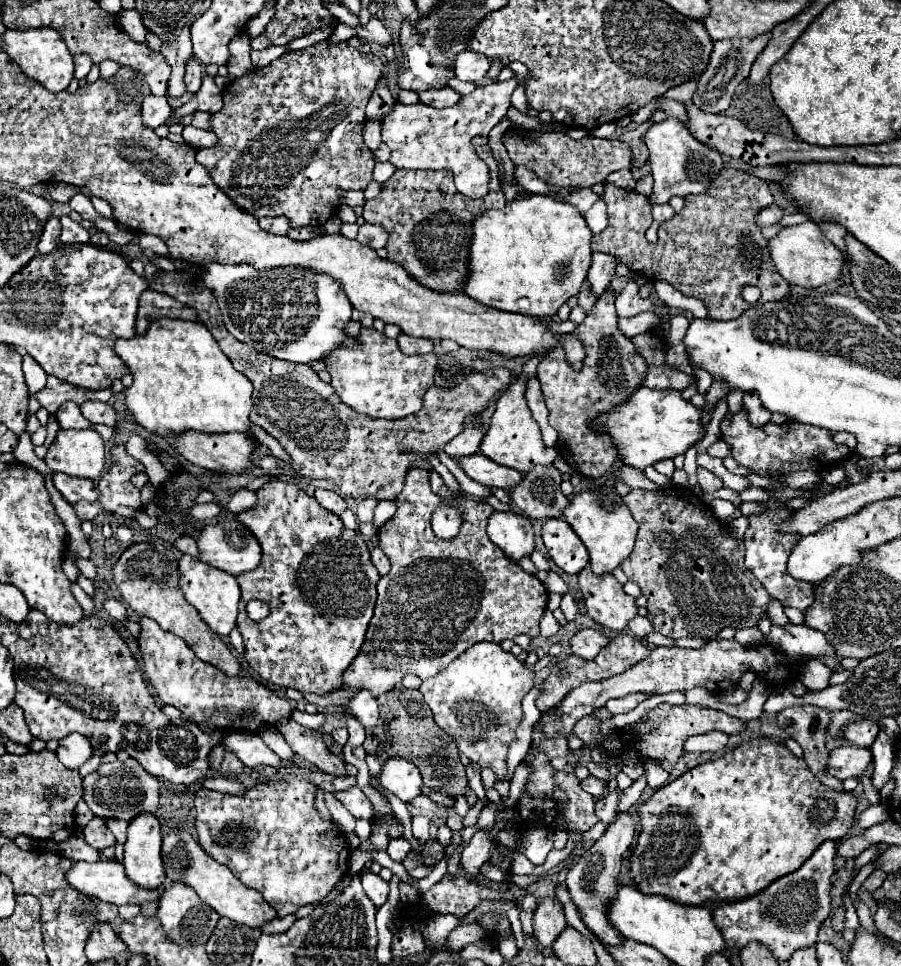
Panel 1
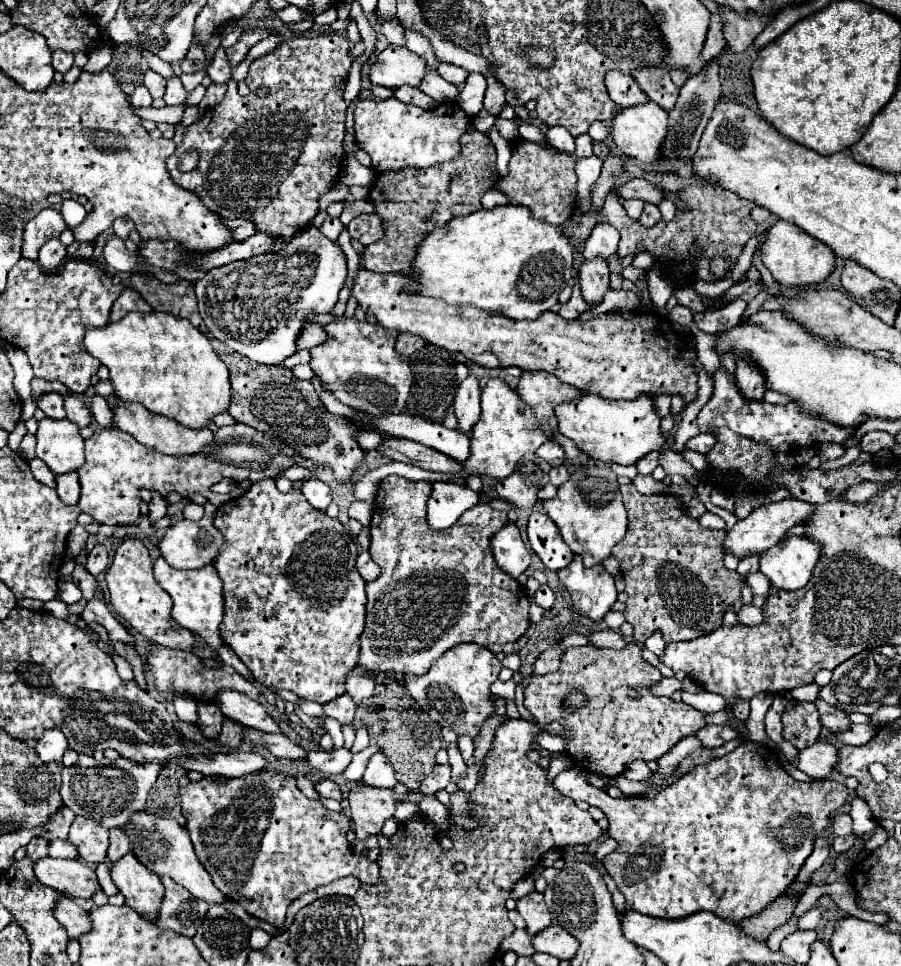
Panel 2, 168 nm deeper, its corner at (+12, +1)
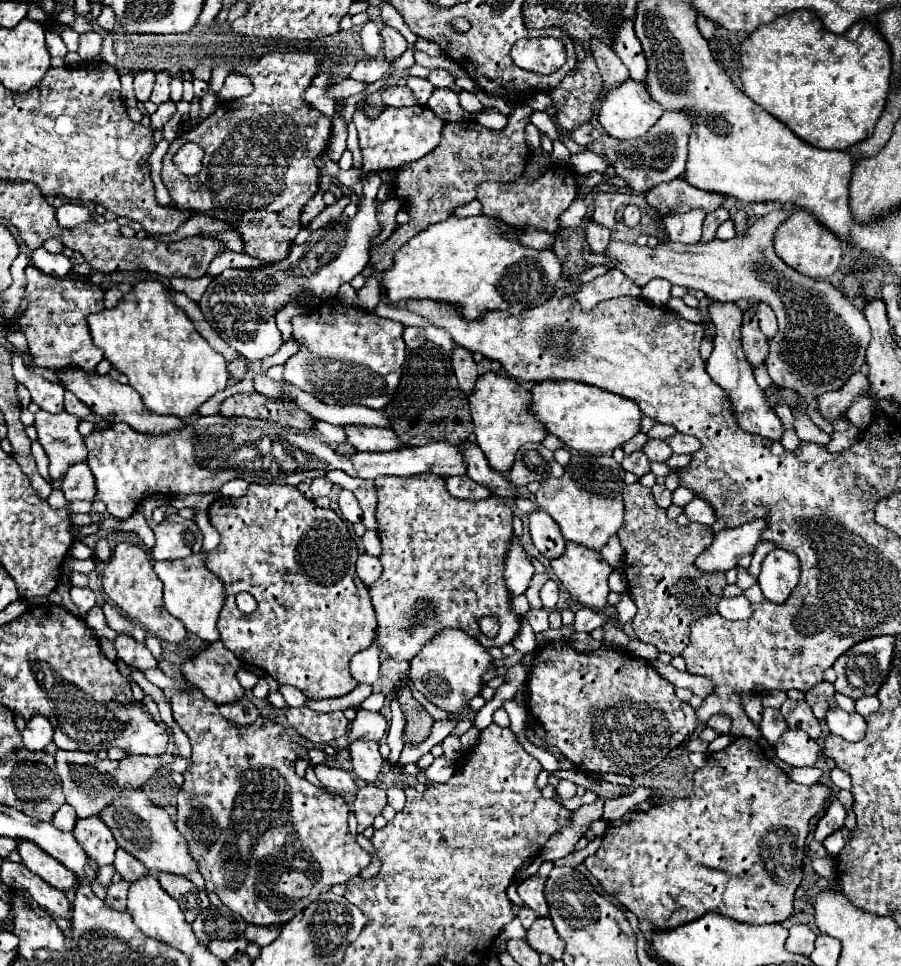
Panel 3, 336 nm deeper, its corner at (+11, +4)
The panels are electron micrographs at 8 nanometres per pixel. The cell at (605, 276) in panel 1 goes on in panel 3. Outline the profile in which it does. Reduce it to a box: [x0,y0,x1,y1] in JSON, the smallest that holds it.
[592,193,632,231]

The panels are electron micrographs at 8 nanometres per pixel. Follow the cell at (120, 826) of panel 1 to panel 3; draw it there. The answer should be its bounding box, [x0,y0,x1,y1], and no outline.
[114,847,148,881]

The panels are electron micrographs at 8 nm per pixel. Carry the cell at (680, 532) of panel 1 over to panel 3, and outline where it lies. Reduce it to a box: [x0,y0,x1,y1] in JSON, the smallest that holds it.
[618,481,726,657]

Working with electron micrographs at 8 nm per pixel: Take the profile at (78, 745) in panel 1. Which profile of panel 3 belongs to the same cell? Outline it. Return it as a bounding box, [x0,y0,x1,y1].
[22,715,54,751]

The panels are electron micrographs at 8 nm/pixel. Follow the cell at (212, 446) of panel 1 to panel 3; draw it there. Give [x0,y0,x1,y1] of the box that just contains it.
[58,371,186,435]

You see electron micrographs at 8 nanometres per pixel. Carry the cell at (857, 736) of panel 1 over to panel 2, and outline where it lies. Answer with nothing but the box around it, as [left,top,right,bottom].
[815,698,851,732]

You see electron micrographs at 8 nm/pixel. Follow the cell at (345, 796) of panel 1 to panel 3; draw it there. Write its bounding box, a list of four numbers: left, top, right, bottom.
[314,765,356,793]

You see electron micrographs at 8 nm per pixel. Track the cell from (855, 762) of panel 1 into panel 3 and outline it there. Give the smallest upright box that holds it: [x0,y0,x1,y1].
[776,729,820,767]

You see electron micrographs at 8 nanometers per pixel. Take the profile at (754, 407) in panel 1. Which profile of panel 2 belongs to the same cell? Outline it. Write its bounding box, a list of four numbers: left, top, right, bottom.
[735,358,767,400]

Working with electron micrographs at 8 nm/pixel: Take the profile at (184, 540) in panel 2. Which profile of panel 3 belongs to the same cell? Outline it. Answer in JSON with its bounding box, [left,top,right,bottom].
[154,515,202,559]

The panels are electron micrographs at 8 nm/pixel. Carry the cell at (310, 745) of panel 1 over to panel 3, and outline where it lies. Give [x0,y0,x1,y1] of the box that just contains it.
[182,641,246,705]

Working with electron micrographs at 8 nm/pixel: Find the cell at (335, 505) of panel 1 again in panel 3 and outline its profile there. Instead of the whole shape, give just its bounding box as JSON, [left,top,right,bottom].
[310,477,332,499]

